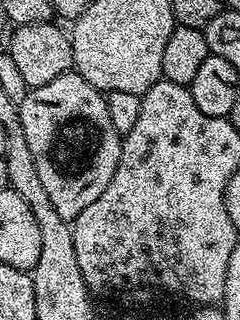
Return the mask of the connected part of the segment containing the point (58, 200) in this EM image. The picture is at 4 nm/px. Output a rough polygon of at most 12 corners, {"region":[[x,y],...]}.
{"region":[[71,69],[18,112],[48,198],[73,221],[124,137]]}

